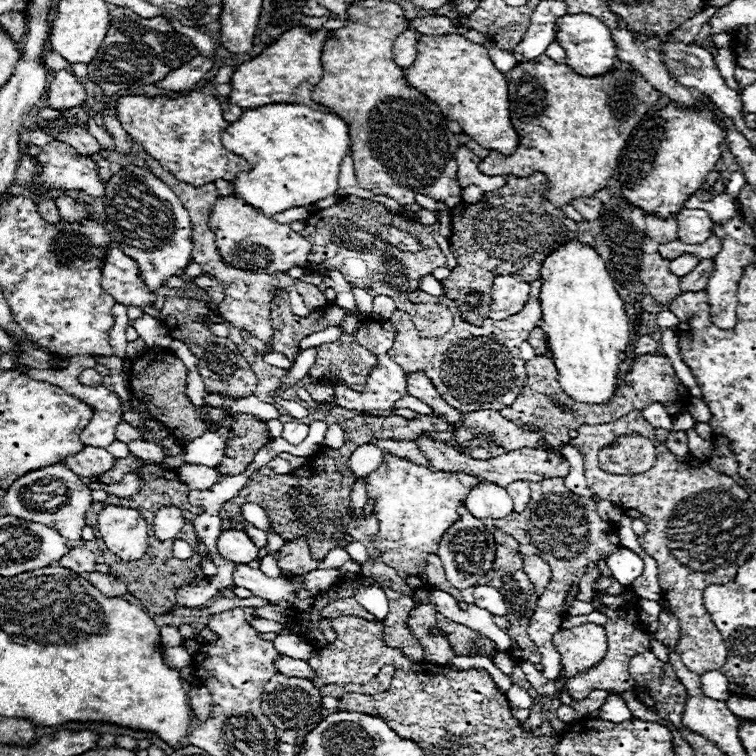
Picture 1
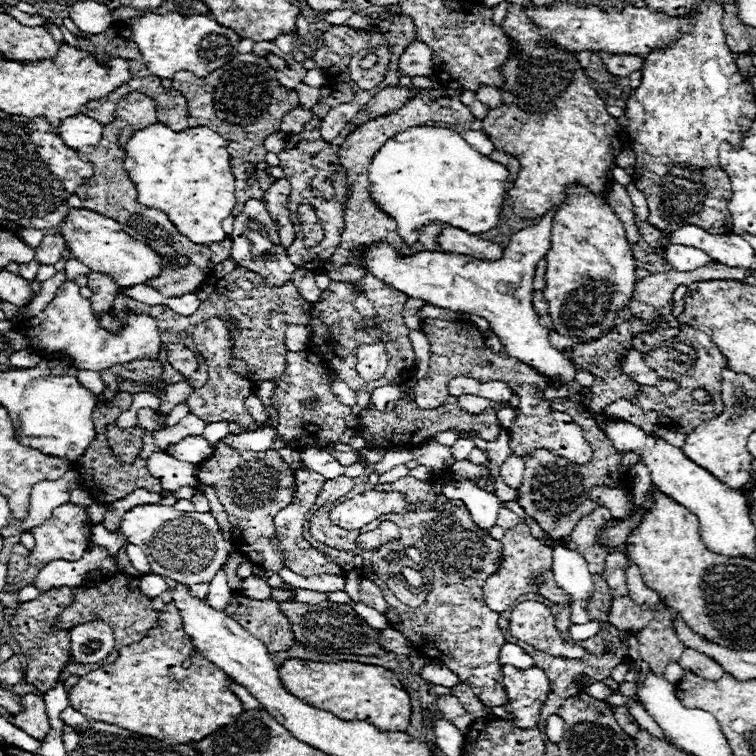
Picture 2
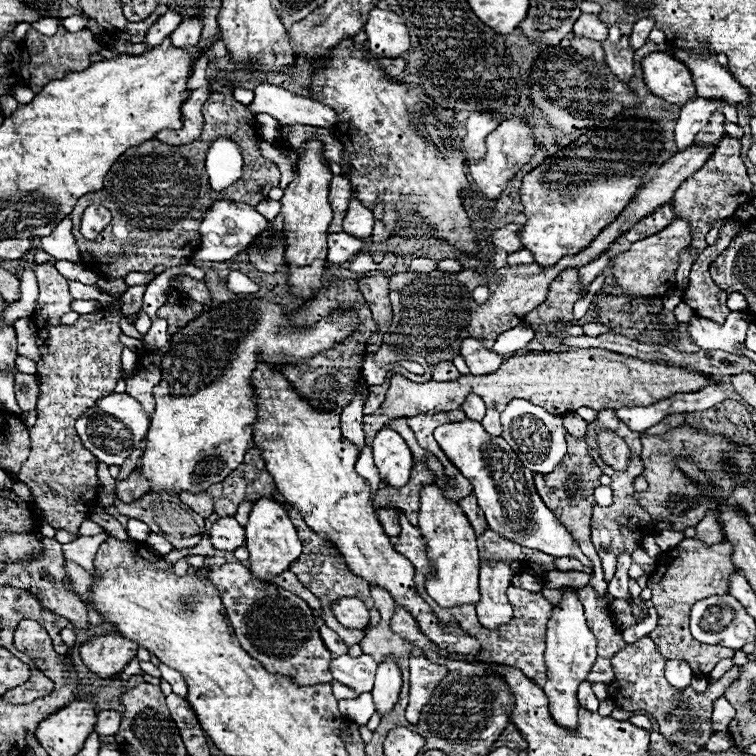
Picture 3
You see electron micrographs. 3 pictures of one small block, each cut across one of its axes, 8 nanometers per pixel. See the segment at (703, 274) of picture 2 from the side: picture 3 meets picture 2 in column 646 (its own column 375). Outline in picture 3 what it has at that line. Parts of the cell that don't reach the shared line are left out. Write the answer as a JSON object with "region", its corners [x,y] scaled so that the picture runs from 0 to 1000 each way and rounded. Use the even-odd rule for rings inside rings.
{"region":[[[479,365],[474,368],[474,381],[489,405],[497,429],[513,431],[519,426],[519,407],[513,397],[513,368],[511,365]]]}

